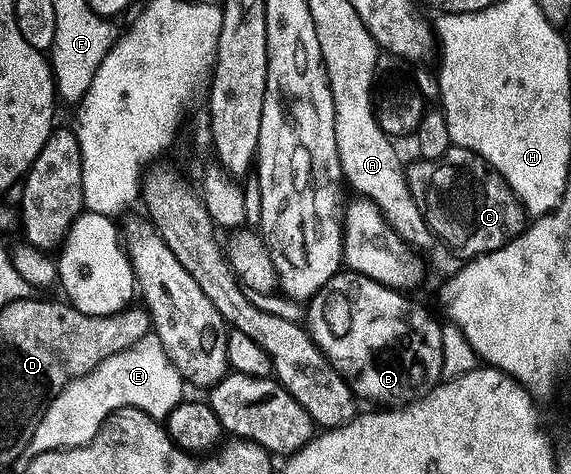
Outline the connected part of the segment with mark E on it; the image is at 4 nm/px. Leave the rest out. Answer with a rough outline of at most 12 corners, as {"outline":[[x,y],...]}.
{"outline":[[150,333],[70,383],[26,456],[83,448],[107,418],[165,421],[186,382]]}

